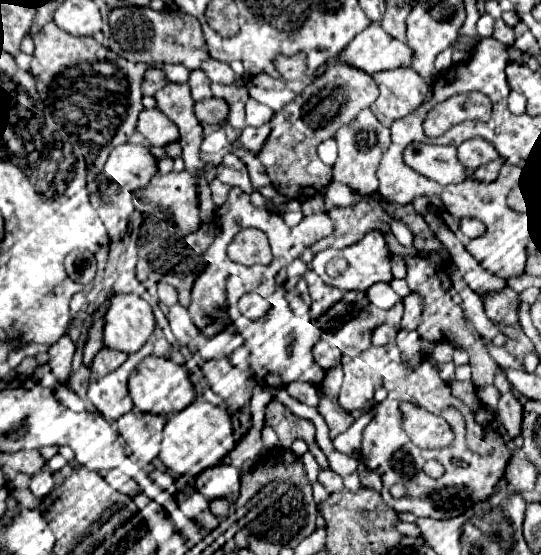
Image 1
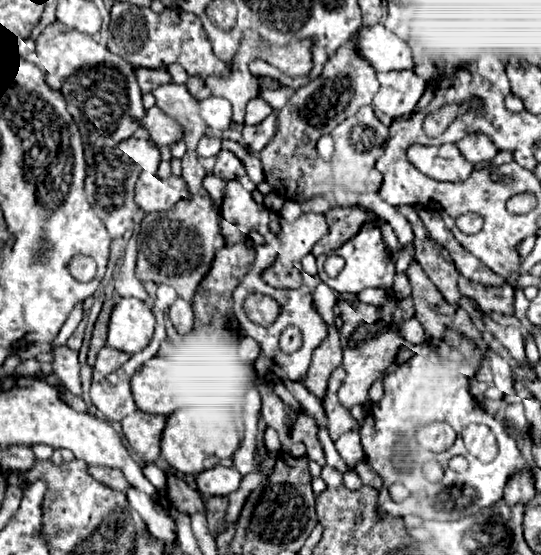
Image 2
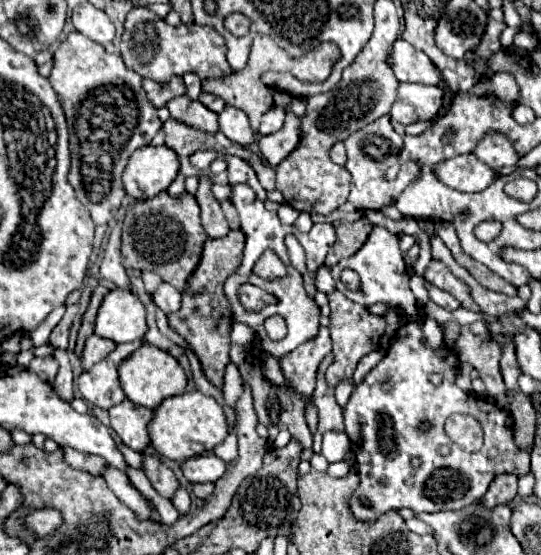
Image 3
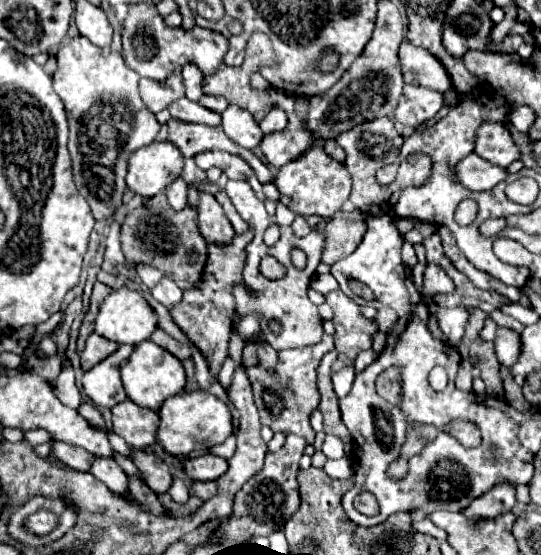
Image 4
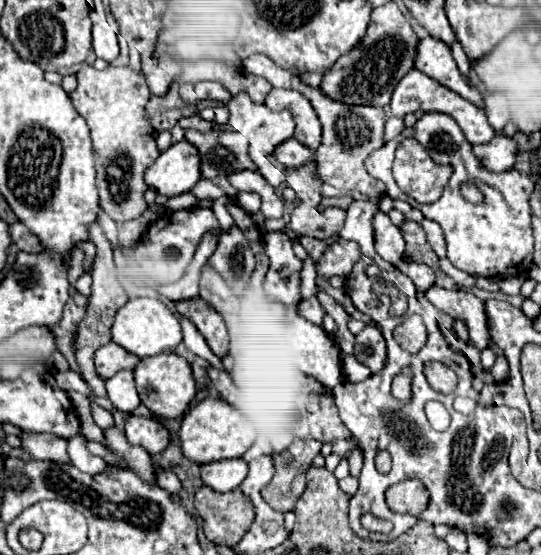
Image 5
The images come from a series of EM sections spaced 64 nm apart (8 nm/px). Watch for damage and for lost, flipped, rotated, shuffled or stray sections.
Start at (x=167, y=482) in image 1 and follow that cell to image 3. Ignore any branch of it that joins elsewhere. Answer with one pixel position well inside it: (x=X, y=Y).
(x=135, y=459)

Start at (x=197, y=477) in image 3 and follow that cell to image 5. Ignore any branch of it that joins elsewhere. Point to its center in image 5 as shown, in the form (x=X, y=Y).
(x=223, y=476)

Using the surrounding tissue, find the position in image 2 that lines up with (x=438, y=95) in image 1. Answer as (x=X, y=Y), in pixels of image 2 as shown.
(x=438, y=94)

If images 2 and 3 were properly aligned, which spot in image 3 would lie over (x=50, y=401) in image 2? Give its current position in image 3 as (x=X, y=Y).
(x=36, y=391)

